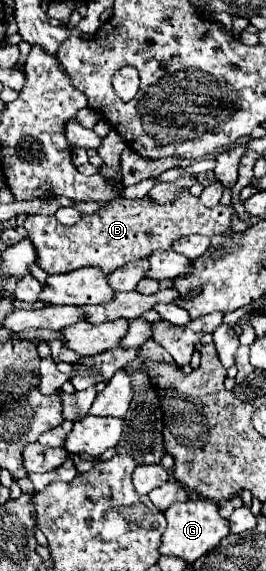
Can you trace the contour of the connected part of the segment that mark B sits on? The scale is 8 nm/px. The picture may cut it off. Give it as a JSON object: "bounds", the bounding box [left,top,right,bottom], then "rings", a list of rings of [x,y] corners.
{"bounds":[25,190,235,274],"rings":[[[185,190],[175,198],[175,202],[155,204],[147,198],[117,198],[101,206],[95,214],[83,214],[81,220],[73,226],[61,224],[53,214],[51,216],[27,216],[25,228],[29,240],[37,248],[39,266],[47,274],[63,274],[83,266],[99,266],[105,274],[117,270],[119,266],[141,260],[151,254],[151,250],[171,250],[173,244],[189,234],[201,236],[221,236],[231,232],[235,208],[233,206],[203,206],[195,196]]]}

